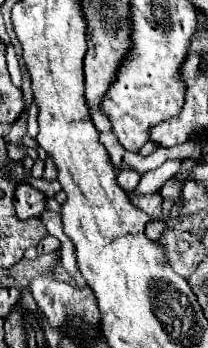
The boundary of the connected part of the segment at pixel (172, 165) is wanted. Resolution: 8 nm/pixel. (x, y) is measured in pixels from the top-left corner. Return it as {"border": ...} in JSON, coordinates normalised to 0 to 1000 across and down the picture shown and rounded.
{"border":[[[798,463],[779,480],[740,486],[740,491],[712,491],[712,497],[683,509],[673,532],[663,532],[635,555],[615,555],[615,566],[635,572],[635,566],[663,566],[663,560],[721,560],[721,555],[769,549],[769,537],[779,537],[827,503],[846,503],[856,491],[865,491],[865,463]]]}

